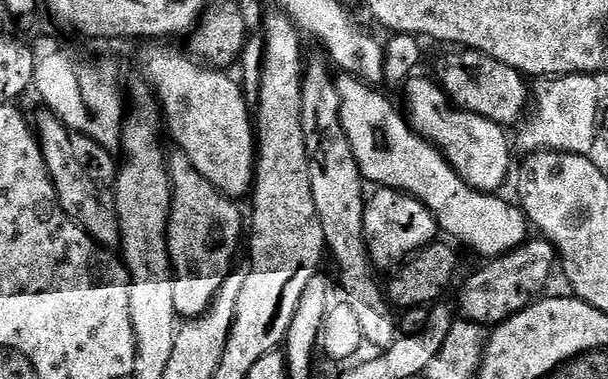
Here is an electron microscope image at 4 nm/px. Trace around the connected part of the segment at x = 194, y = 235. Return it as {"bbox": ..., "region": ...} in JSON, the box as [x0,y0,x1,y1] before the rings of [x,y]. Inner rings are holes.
{"bbox":[167,151,242,319],"region":[[[180,151],[168,154],[167,168],[169,171],[169,185],[173,189],[173,202],[169,208],[169,254],[173,264],[173,282],[175,283],[175,311],[178,318],[192,319],[201,317],[216,299],[218,293],[226,288],[225,280],[233,269],[233,260],[237,257],[237,244],[242,244],[241,213],[234,202],[225,194],[220,193],[187,159],[187,155]]]}

